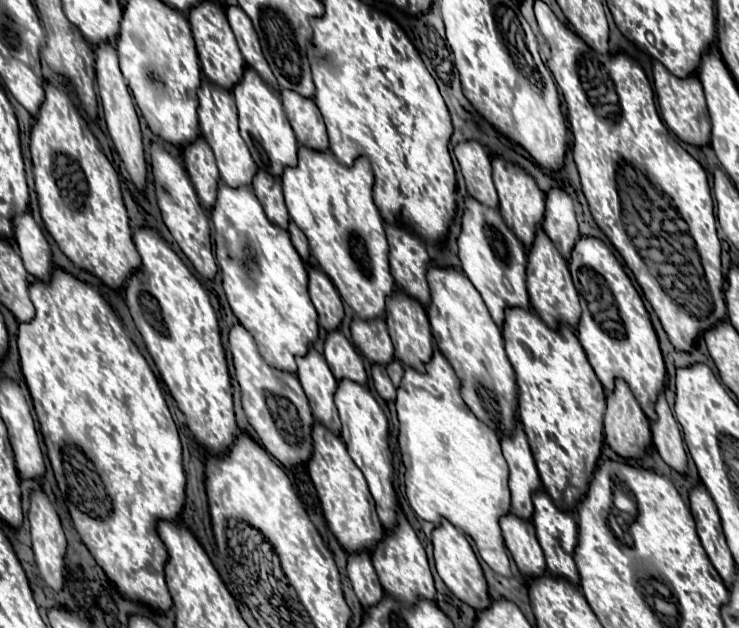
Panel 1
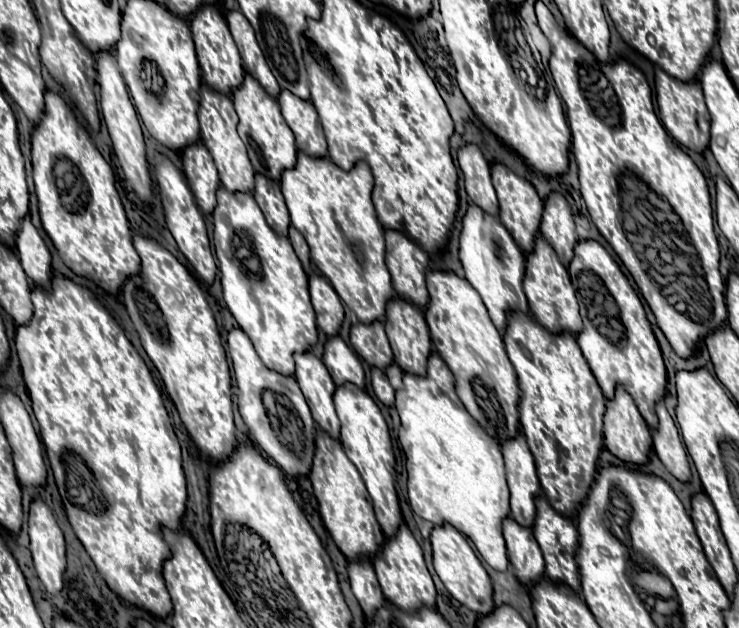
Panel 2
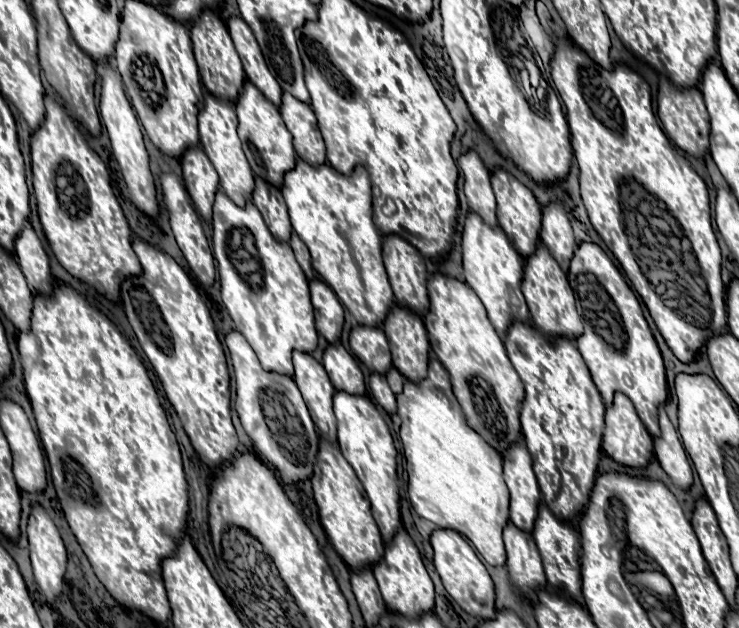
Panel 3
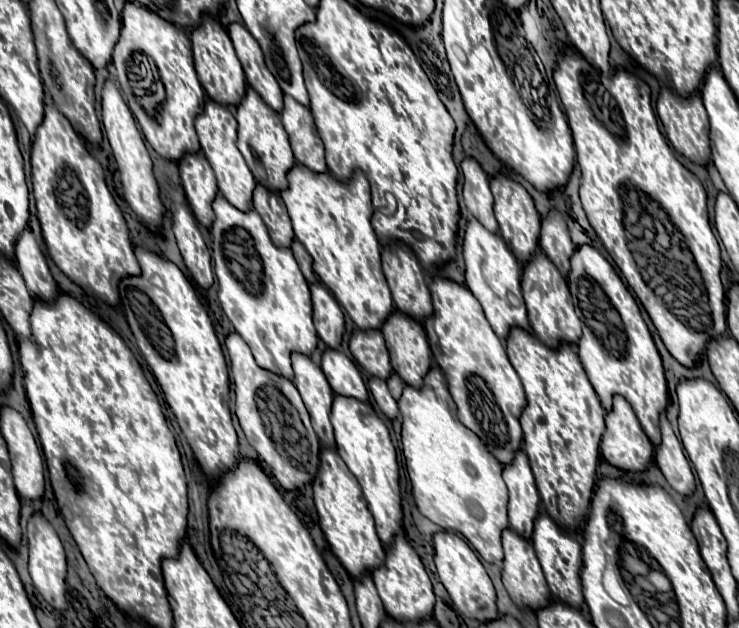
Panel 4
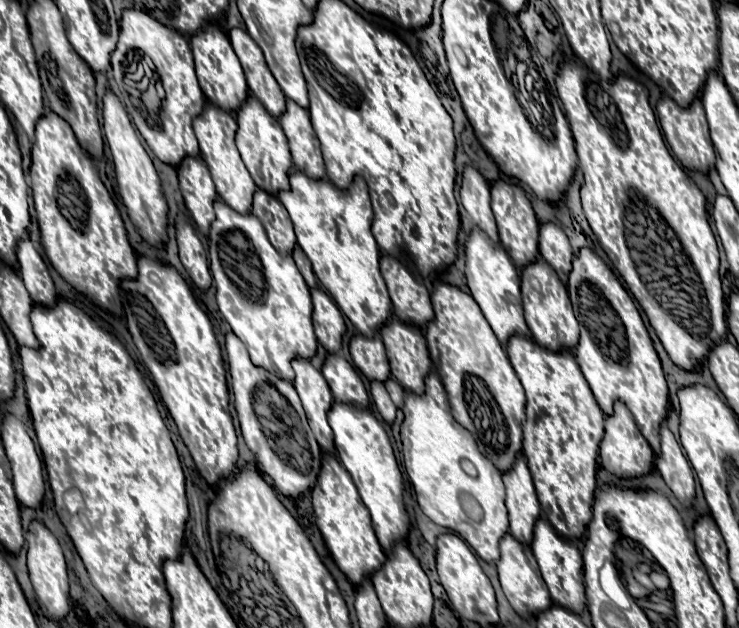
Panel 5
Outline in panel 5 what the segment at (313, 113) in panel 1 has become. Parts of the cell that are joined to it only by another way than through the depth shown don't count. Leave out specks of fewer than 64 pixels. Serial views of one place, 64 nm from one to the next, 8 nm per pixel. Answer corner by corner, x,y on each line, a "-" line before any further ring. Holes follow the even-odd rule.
286,100
286,112
280,116
280,124
288,136
294,168
302,170
310,178
324,178
326,168
322,160
320,142
314,134
310,114
306,108
298,108
294,100

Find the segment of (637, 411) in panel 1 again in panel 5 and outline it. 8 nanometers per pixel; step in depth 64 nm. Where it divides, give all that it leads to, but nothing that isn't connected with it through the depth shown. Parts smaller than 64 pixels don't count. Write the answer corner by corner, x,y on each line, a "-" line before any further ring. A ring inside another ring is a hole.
620,400
614,402
614,414
606,418
606,434
600,442
600,466
622,478
644,476
654,468
654,452
646,438
640,434
632,412

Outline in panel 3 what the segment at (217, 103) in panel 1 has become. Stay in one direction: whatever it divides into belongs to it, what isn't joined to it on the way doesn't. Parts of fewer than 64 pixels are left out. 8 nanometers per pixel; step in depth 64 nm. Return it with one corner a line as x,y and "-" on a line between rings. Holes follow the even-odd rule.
210,92
204,94
204,108
198,114
198,126
200,126
200,142
204,152
208,154
208,158
212,160
218,176
220,176
220,186
222,190
238,204
244,206
250,192
254,190
254,174
252,168
244,156
242,150
242,142
236,134
236,126
238,126
238,118
236,112
232,110
232,102
222,100
212,96

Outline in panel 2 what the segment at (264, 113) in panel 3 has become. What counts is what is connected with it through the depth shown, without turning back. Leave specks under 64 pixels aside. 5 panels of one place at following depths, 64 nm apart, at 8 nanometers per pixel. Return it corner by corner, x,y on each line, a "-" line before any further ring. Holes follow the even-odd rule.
250,74
244,76
244,82
234,90
232,98
234,98
236,112
240,116
238,134
248,148
248,156
250,156
256,172
270,176
272,180
278,180
284,170
294,168
296,152
298,152
294,134
288,128
286,120
282,118
278,102
272,96
268,96
266,90
258,84
258,80
254,80

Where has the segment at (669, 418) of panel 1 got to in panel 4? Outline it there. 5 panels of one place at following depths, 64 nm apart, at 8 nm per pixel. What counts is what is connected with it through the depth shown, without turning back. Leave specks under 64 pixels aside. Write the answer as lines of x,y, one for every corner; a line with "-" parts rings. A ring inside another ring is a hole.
664,412
660,416
660,430
662,442
660,446
656,446
656,464
676,492
690,496
694,492
694,474
690,468
690,460
684,456
682,442
676,438

